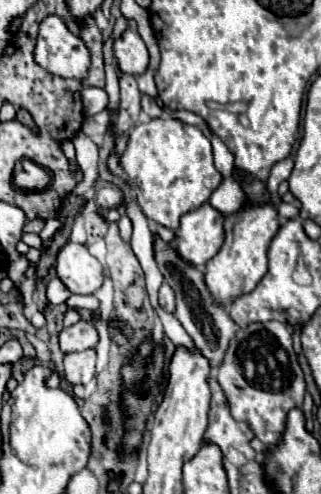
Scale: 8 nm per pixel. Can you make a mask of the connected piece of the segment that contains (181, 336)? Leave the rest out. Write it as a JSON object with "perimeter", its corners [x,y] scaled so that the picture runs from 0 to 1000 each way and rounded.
{"perimeter":[[[498,628],[498,648],[505,648],[511,672],[536,688],[536,696],[548,696],[548,700],[598,700],[598,684],[586,684],[586,672],[573,668],[573,660],[561,660],[561,652],[548,652],[548,644],[536,636]]]}

